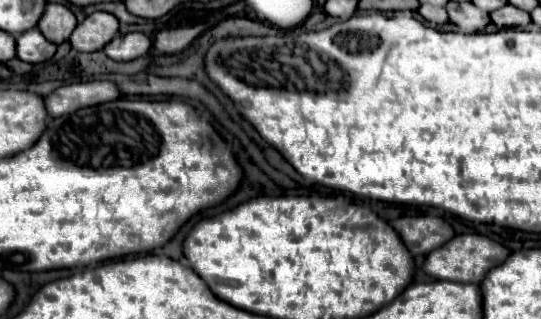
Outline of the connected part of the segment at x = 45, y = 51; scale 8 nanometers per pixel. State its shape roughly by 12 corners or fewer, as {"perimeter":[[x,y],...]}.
{"perimeter":[[38,28],[16,38],[18,58],[30,64],[54,56],[56,44]]}

